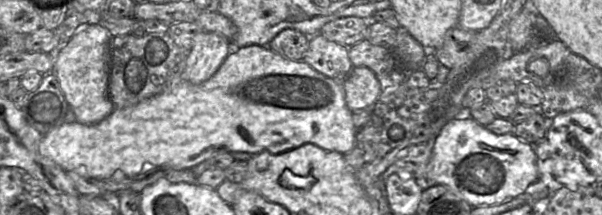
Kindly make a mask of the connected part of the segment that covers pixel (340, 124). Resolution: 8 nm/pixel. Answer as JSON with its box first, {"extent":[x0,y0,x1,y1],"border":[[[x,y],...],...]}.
{"extent":[40,45,359,179],"border":[[[248,45],[239,48],[236,52],[230,52],[217,72],[209,80],[201,84],[192,84],[182,79],[181,82],[171,90],[167,90],[162,94],[144,100],[135,106],[125,109],[114,108],[113,112],[108,117],[97,124],[85,125],[77,121],[61,124],[43,135],[40,143],[40,152],[52,159],[66,172],[84,168],[86,173],[91,177],[108,179],[116,170],[122,171],[127,177],[135,177],[157,167],[173,170],[189,170],[221,152],[247,152],[254,155],[262,151],[268,151],[272,154],[280,154],[308,143],[317,145],[328,151],[336,151],[345,155],[355,147],[358,130],[359,129],[357,129],[353,123],[353,112],[346,105],[343,82],[324,76],[304,61],[293,61],[285,58],[269,47]]]}

